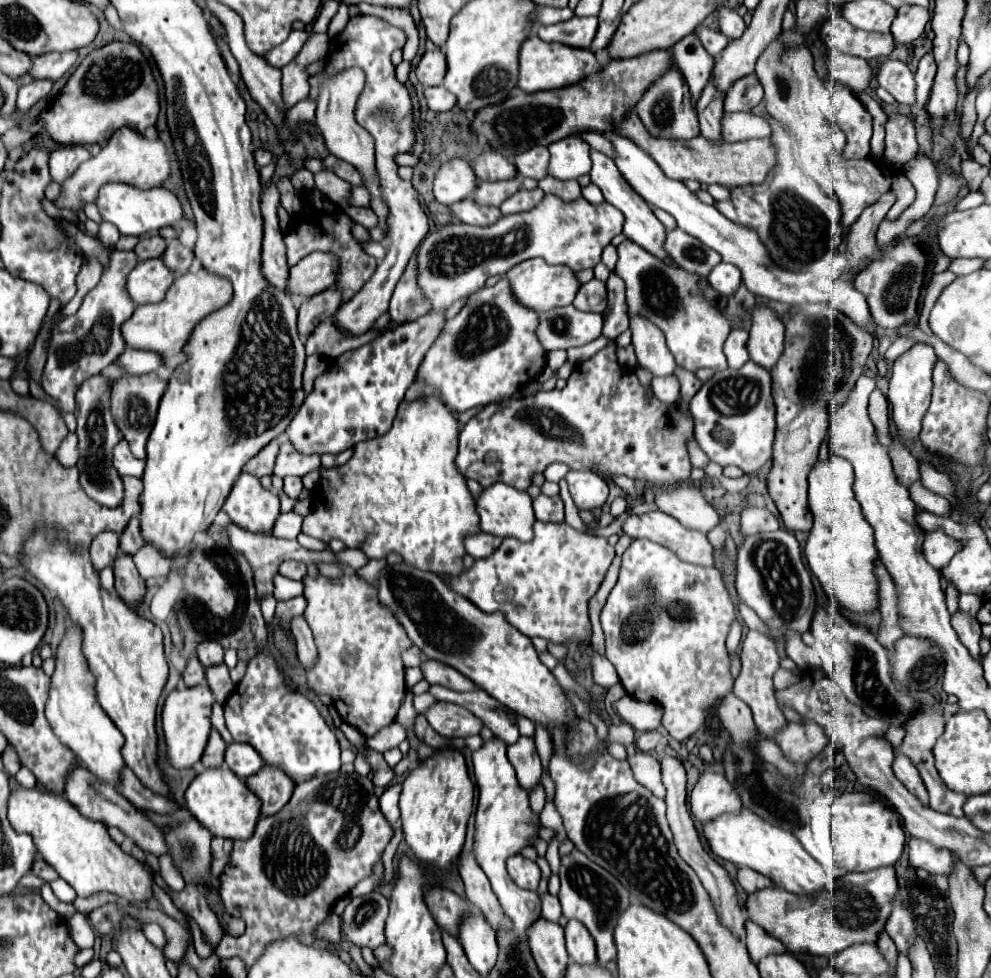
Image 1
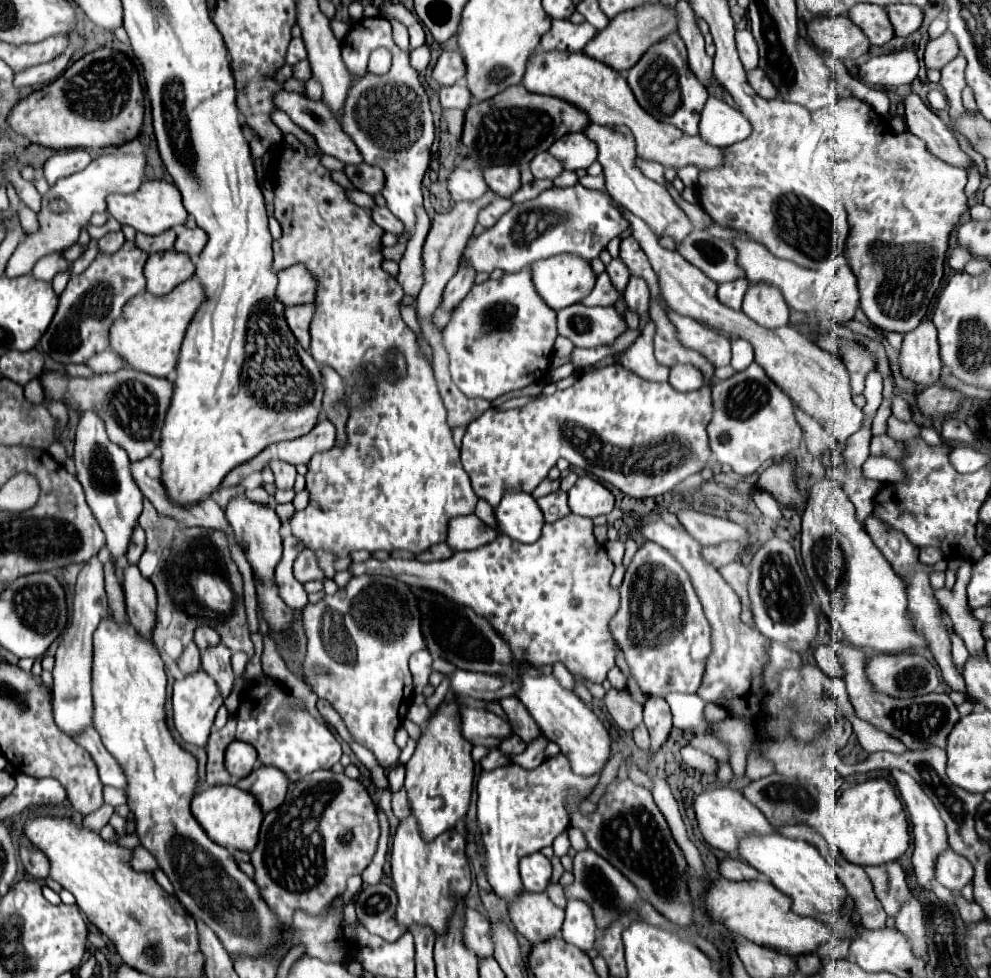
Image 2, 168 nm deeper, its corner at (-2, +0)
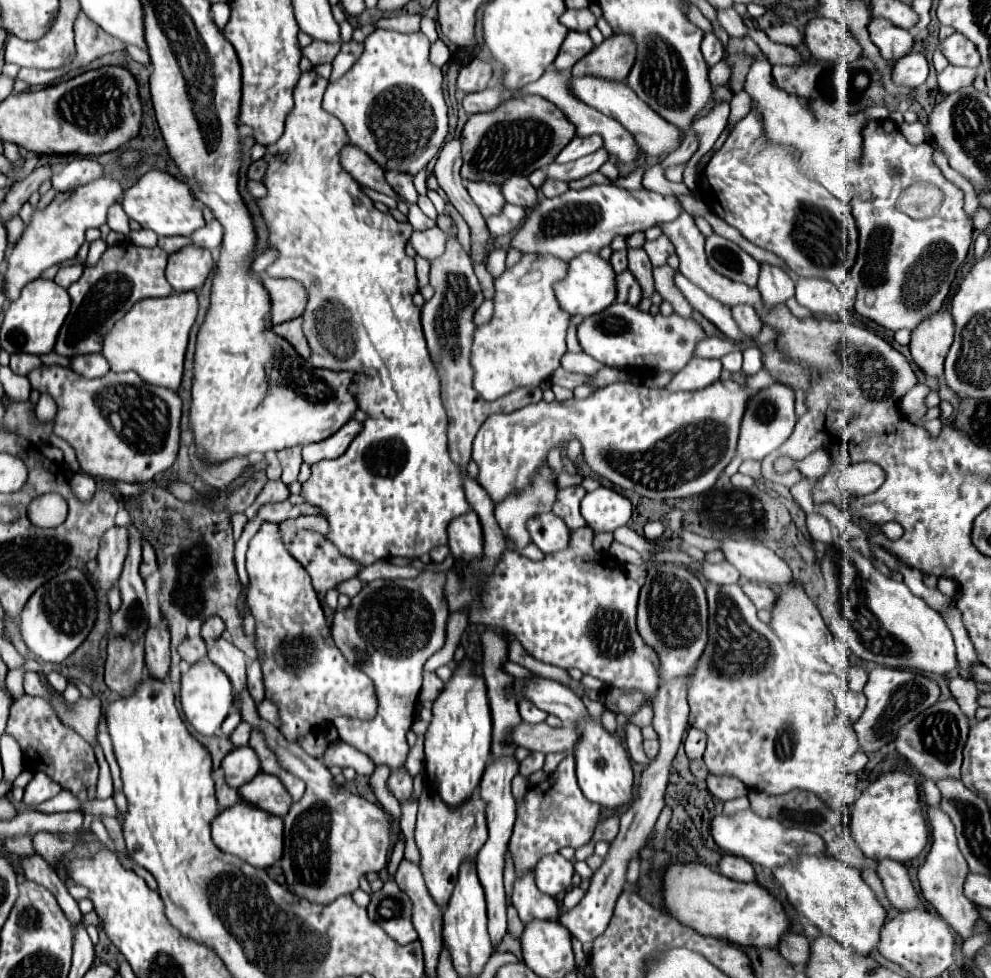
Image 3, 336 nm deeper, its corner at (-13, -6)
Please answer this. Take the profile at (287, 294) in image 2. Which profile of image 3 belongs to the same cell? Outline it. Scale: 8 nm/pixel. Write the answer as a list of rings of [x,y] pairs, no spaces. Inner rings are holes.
[[[261,279],[271,299],[271,325],[279,325],[301,317],[305,309],[305,289],[293,279]]]

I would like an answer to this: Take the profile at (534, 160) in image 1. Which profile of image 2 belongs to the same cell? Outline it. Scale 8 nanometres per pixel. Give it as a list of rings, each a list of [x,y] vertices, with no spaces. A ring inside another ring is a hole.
[[[542,151],[530,161],[530,171],[536,179],[556,179],[564,169],[556,157],[552,157],[548,151]]]

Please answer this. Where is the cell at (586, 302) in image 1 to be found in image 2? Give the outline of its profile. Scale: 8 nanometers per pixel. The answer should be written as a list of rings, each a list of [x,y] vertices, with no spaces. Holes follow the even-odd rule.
[[[604,271],[602,275],[598,275],[592,293],[582,299],[582,305],[588,305],[588,307],[596,307],[596,305],[608,307],[608,305],[614,305],[616,299],[618,299],[618,291],[612,287],[610,277],[608,277],[608,273]]]

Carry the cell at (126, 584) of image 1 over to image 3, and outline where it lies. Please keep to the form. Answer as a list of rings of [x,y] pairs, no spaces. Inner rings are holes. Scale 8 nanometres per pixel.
[[[151,627],[145,635],[145,669],[153,679],[167,679],[169,665],[169,631]]]

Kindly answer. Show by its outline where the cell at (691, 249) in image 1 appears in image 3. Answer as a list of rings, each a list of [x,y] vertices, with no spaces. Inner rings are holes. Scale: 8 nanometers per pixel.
[[[713,233],[705,241],[705,251],[707,251],[709,265],[723,277],[731,281],[741,281],[749,287],[757,285],[759,263],[733,241]]]

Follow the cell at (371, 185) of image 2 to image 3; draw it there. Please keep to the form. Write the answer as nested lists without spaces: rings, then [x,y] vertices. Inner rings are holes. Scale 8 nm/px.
[[[387,171],[387,181],[407,203],[415,203],[417,201],[417,191],[413,187],[413,179],[411,179],[409,173]]]

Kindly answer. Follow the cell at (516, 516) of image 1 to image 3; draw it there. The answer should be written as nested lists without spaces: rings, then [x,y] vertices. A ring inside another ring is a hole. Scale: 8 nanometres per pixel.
[[[541,513],[529,521],[529,533],[533,543],[543,553],[557,553],[569,547],[569,527],[555,513]]]

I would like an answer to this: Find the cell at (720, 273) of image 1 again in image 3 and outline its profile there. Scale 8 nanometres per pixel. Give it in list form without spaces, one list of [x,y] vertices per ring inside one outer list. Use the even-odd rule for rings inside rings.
[[[741,305],[741,307],[733,307],[733,319],[735,323],[739,325],[741,333],[747,335],[747,337],[755,337],[761,333],[761,319],[757,317],[757,313],[753,311],[753,307],[747,307],[747,305]]]

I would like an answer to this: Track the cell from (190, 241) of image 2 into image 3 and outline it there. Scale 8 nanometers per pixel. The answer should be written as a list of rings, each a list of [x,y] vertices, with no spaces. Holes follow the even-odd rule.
[[[217,219],[209,221],[205,227],[201,227],[193,233],[193,245],[197,245],[197,247],[215,249],[221,245],[221,241],[223,241],[223,227]]]

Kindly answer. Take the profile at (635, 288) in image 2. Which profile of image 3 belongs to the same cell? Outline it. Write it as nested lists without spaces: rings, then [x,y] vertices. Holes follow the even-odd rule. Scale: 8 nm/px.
[[[629,247],[627,253],[629,253],[629,269],[633,271],[637,281],[641,283],[643,295],[651,297],[651,293],[655,291],[655,285],[653,285],[653,277],[651,277],[651,261],[649,261],[645,249],[643,247],[639,247],[639,249]]]

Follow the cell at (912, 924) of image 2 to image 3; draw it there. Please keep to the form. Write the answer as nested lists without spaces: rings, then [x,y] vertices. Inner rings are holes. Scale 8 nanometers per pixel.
[[[879,859],[877,861],[877,875],[883,883],[887,899],[899,911],[907,911],[907,909],[923,905],[917,891],[911,885],[911,879],[909,879],[903,863],[899,863],[895,859]]]

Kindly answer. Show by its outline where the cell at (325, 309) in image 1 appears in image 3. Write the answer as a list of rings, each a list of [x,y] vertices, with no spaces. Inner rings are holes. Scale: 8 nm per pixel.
[[[293,319],[293,321],[287,321],[287,323],[275,325],[273,333],[281,335],[285,341],[289,341],[303,359],[309,359],[309,345],[305,343],[305,335],[301,331],[301,319]]]

